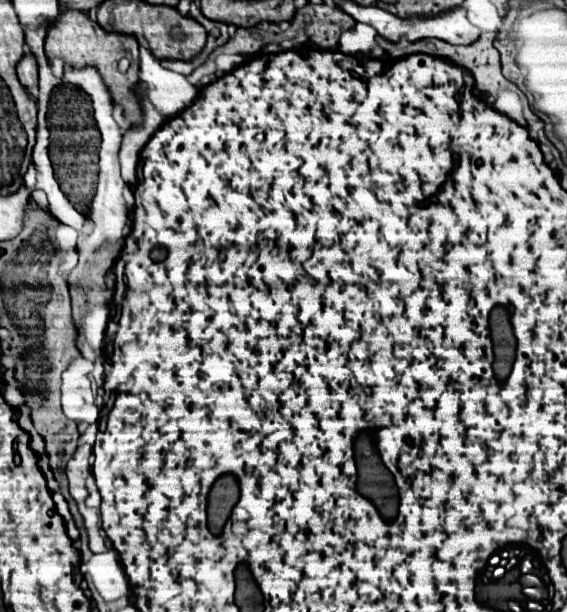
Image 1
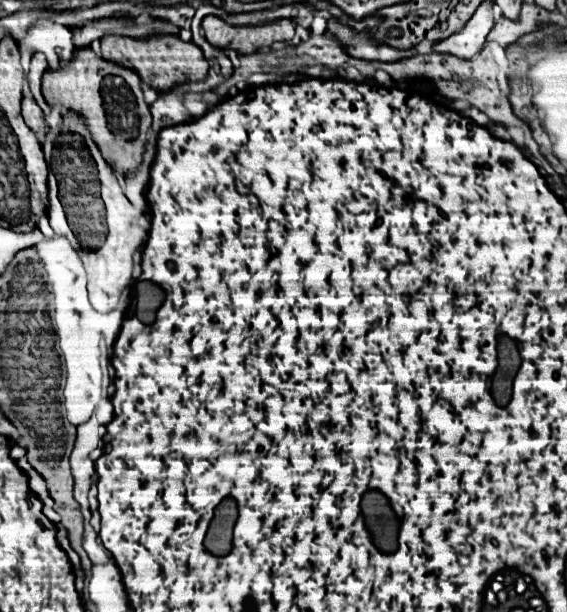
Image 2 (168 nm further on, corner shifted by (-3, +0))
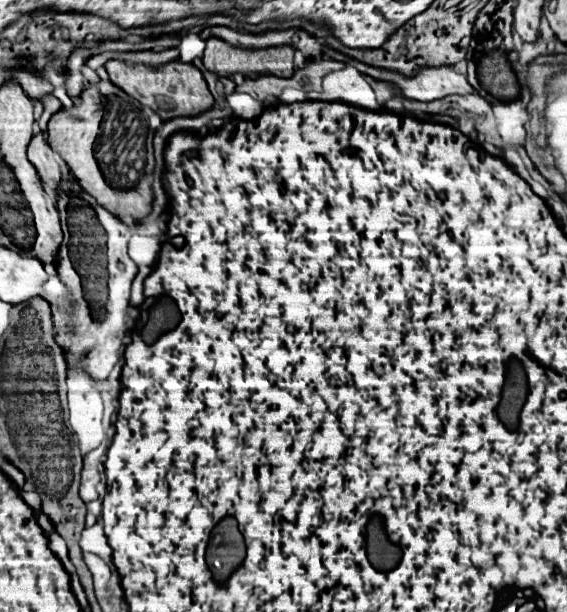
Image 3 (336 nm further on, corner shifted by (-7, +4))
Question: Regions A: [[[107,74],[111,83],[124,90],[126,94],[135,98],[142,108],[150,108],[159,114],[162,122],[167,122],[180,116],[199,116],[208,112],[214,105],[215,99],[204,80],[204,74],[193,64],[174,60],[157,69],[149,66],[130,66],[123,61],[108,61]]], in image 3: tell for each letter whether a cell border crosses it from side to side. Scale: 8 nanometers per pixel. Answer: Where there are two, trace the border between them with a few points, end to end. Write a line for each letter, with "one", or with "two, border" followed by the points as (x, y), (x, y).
A: one

